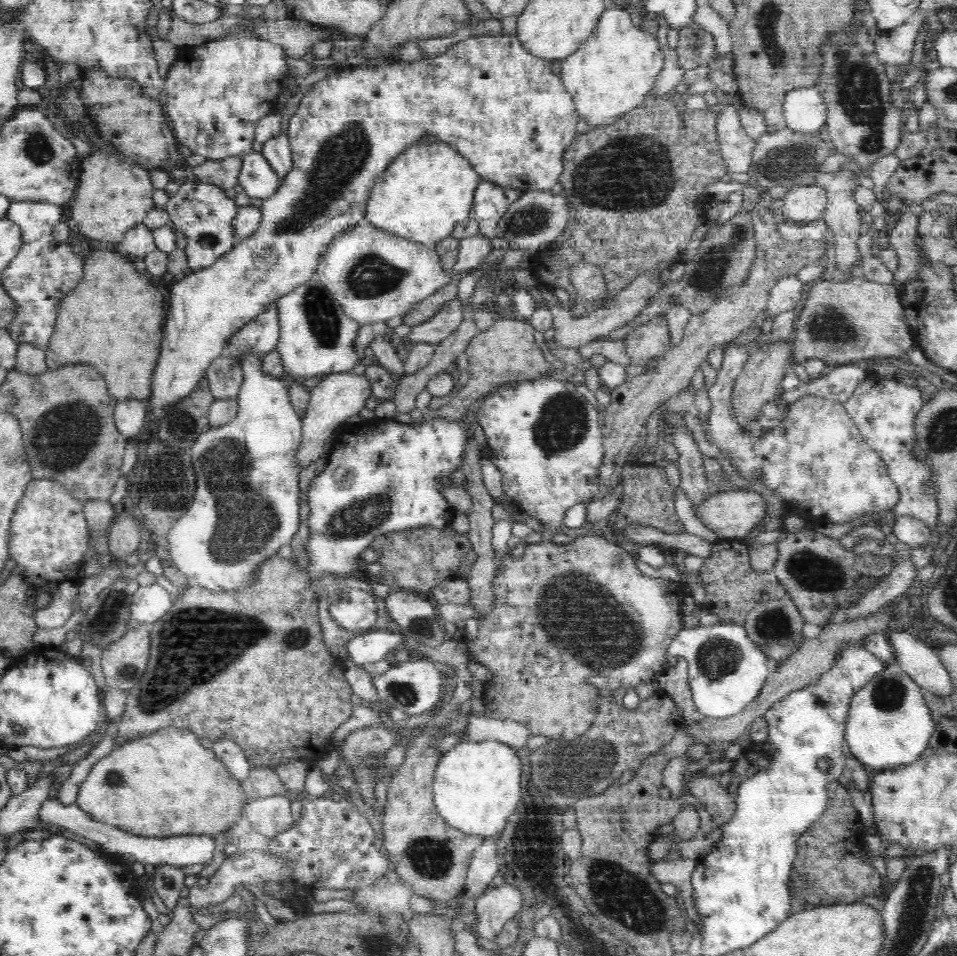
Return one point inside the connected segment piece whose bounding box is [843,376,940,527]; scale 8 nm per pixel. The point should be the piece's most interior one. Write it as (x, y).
(885, 411)

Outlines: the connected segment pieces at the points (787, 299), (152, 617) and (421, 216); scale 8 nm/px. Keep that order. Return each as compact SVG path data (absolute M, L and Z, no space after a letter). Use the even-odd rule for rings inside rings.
M796 274L784 276L776 281L767 293L767 305L764 311L765 318L778 316L782 312L792 311L800 302L803 284Z
M157 583L140 587L129 606L133 626L142 624L149 627L171 609L172 603L173 598Z
M435 140L412 145L395 160L396 162L392 162L392 166L388 166L388 170L376 179L369 194L364 221L386 233L394 233L397 237L434 249L437 242L451 235L452 229L460 221L470 217L480 176L456 149Z

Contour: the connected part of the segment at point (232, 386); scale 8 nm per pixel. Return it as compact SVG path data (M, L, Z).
M224 355L213 360L205 375L215 399L228 400L239 393L243 372L239 361L232 356Z

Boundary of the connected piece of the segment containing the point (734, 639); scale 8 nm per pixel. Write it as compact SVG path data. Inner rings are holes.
M720 621L712 626L681 629L672 639L666 657L685 658L696 710L708 718L726 718L747 708L770 676L766 655L750 640L746 629Z

